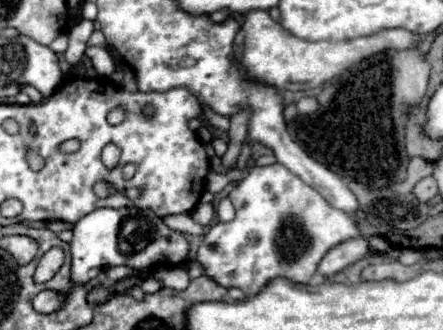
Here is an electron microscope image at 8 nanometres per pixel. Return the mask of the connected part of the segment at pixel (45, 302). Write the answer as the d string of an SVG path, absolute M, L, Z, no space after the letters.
M40 291L40 293L34 297L32 305L34 305L34 309L36 309L38 313L52 313L52 311L56 311L58 305L60 305L60 295L56 295L54 291Z

